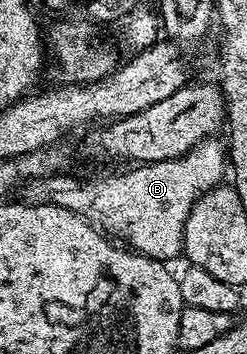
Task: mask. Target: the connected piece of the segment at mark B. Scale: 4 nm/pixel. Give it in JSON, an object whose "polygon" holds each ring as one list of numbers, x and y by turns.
{"polygon":[[215,138,202,140,193,150,178,156,176,160,140,163,128,167,131,169,120,176,105,176,92,184,64,174,24,180,21,200,24,204,56,204,65,210,73,210,104,233,128,240,131,243,128,245,140,256,171,262,175,255,178,257,182,253,185,222,195,203,210,188,218,188,224,183,223,171,228,171,229,156,224,145,222,148,217,141]]}

